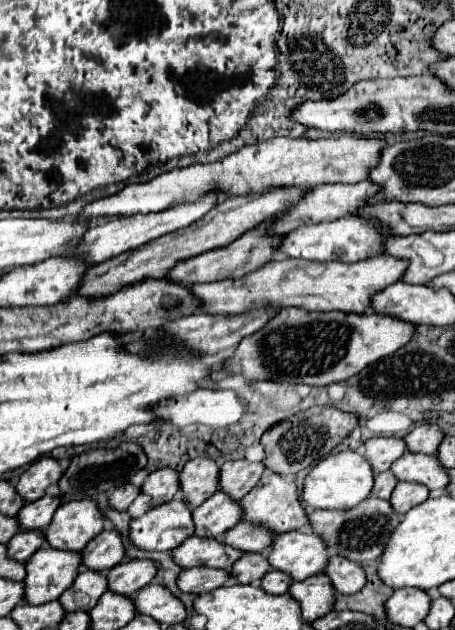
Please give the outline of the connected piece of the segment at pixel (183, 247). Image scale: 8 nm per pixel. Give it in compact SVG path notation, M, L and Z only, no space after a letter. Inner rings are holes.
M275 188L275 190L271 190L267 194L259 194L259 196L251 194L251 196L227 198L223 202L219 202L211 212L207 212L207 216L197 220L197 224L191 224L189 228L171 232L171 234L151 240L135 250L129 250L123 256L115 256L107 262L97 264L95 268L91 268L91 272L87 272L87 276L83 276L83 288L79 288L79 292L75 296L105 298L109 294L115 294L119 288L123 288L127 284L137 284L139 280L145 280L145 278L163 278L165 272L171 270L177 262L231 244L231 240L237 240L237 236L241 236L247 228L253 228L253 224L261 224L263 220L267 220L267 218L275 216L277 212L285 210L287 206L295 204L299 200L299 196L303 196L303 194L305 192L301 192L299 188Z

